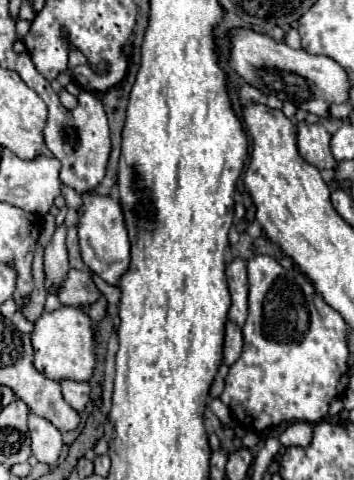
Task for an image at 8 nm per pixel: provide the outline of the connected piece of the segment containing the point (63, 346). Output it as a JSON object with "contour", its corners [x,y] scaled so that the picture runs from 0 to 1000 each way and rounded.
{"contour":[[[169,638],[153,650],[119,650],[96,671],[85,708],[96,721],[102,767],[147,792],[198,788],[215,796],[243,796],[266,775],[266,721],[260,721],[260,667],[209,638]]]}

